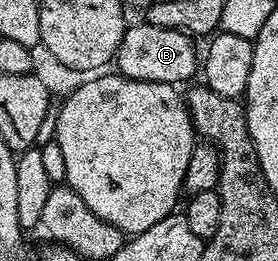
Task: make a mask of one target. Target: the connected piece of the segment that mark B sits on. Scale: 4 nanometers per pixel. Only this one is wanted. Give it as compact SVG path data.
M146 20L140 21L140 26L128 25L123 33L121 44L113 59L113 66L124 78L132 78L138 82L160 82L161 84L190 83L191 77L196 77L201 66L201 58L195 55L192 35L182 34L179 30L157 28Z

